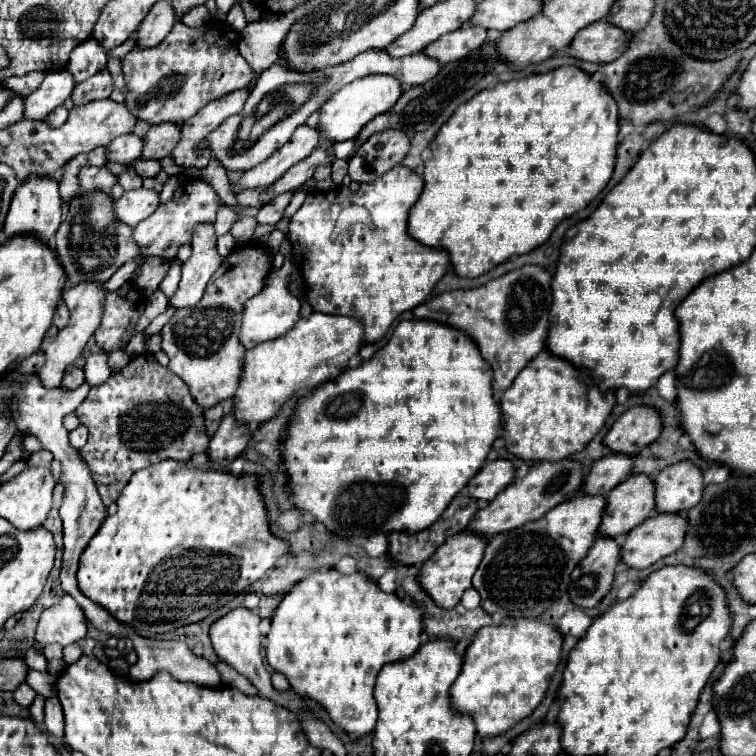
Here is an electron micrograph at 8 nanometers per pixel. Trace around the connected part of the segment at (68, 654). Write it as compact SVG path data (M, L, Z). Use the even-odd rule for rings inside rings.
M72 643L72 645L66 645L66 647L64 647L64 663L66 663L66 665L76 663L76 661L80 659L80 655L82 655L82 651L80 651L78 643Z

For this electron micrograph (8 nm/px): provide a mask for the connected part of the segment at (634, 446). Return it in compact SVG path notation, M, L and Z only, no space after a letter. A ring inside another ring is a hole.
M630 407L612 425L604 443L616 453L636 455L662 433L662 417L656 407Z

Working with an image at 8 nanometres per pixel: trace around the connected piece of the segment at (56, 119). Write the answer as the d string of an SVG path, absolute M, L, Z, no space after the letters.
M56 107L56 109L44 119L44 123L50 125L50 127L60 127L60 125L66 121L66 117L68 117L68 109L66 109L66 107Z

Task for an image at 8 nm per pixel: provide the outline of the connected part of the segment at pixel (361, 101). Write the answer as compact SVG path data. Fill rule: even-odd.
M366 75L356 79L354 83L348 83L342 87L338 93L334 93L324 105L320 113L320 123L318 129L322 131L322 137L328 137L330 141L346 141L356 137L362 127L372 121L376 115L388 111L394 107L394 103L402 95L402 83L394 75Z

